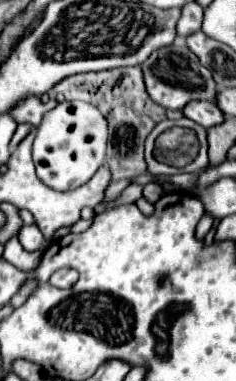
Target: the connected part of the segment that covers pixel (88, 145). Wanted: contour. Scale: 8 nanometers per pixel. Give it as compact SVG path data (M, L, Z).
M63 101L49 113L45 113L41 125L37 127L37 137L33 141L33 161L39 179L51 189L67 191L83 185L93 177L93 173L105 163L107 145L107 119L103 113L85 101Z

